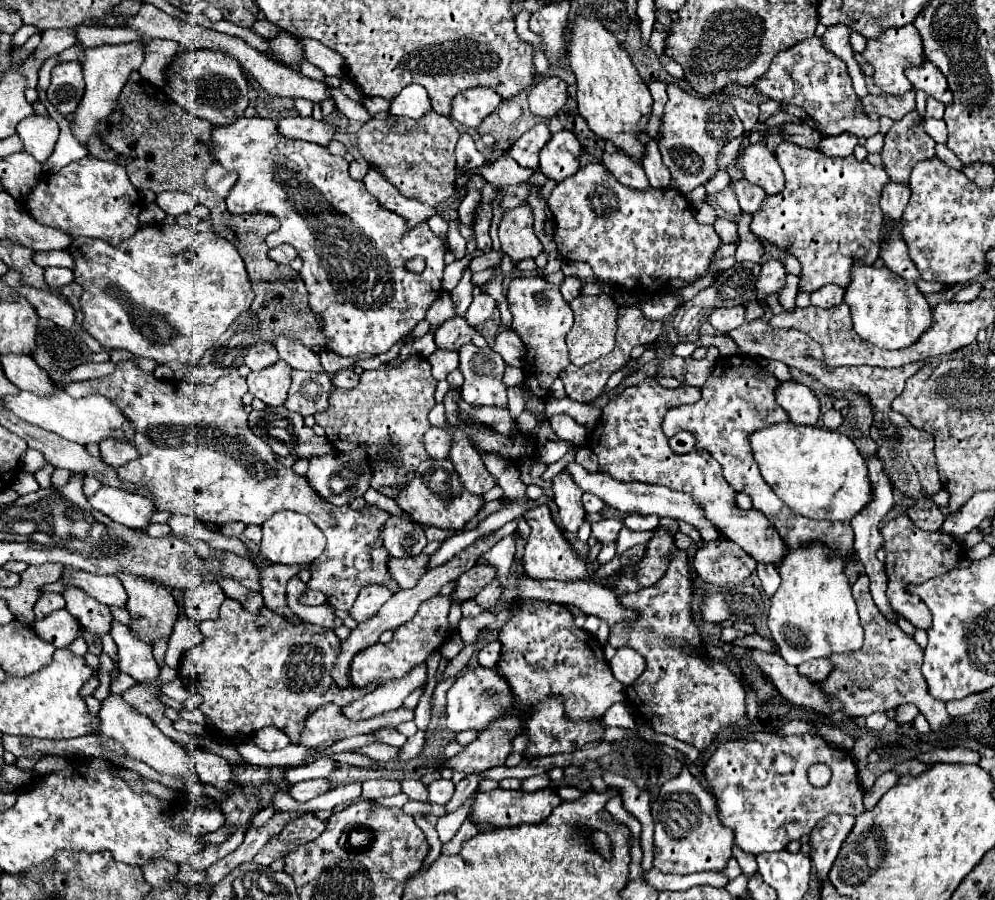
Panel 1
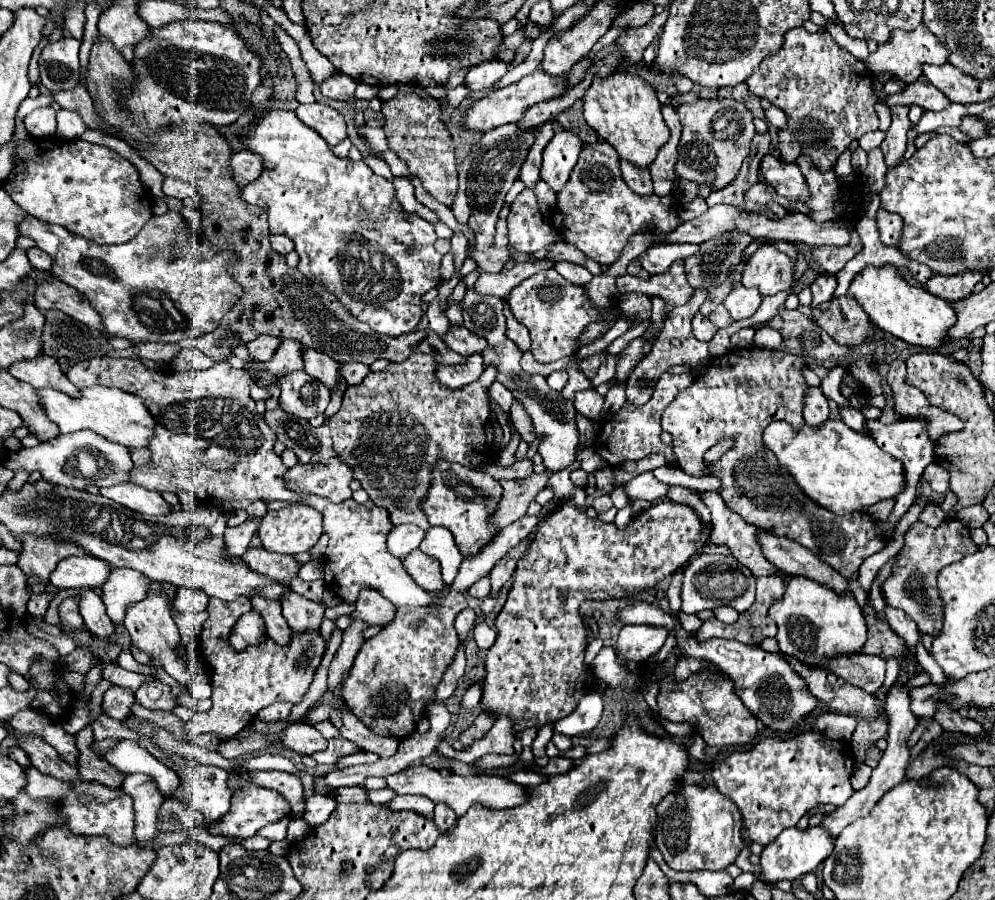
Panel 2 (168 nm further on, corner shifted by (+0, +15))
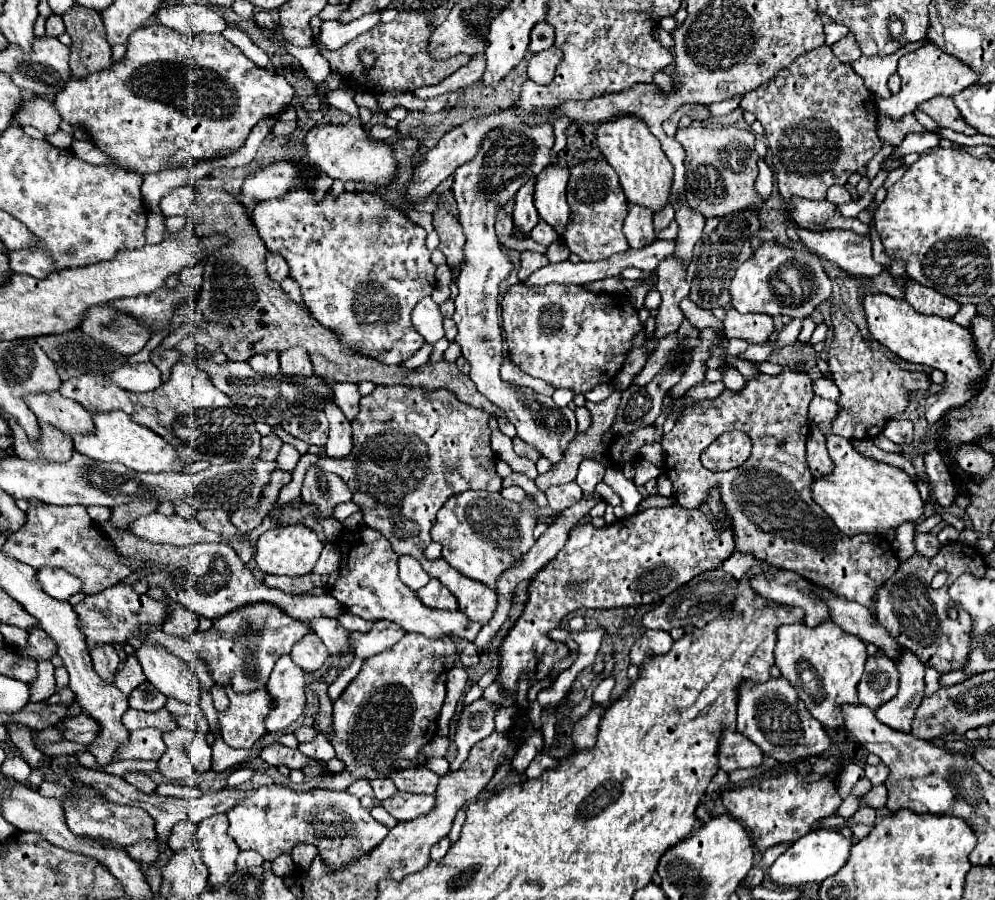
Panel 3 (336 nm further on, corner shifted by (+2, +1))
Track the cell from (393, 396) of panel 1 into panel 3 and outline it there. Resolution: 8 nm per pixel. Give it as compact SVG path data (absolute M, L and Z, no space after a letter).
M376 386L368 396L360 398L360 414L356 422L352 422L352 432L352 454L344 462L321 458L316 462L318 467L338 474L350 486L354 494L352 500L362 508L366 526L382 532L390 540L396 554L416 558L420 566L430 574L430 578L438 578L458 598L460 610L468 618L480 622L482 626L488 624L498 606L496 594L492 594L492 590L488 590L484 584L464 578L444 560L428 560L424 556L426 546L432 542L430 530L436 524L436 514L450 496L466 490L498 492L502 488L502 478L496 474L496 454L490 448L492 432L488 428L488 414L456 402L448 390L424 394L424 390L404 390L404 386Z

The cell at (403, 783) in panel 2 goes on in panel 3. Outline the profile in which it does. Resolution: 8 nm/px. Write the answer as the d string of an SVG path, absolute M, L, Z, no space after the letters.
M398 792L392 798L384 800L382 806L400 822L414 820L418 816L424 816L432 810L434 796L428 794L412 794L412 792Z

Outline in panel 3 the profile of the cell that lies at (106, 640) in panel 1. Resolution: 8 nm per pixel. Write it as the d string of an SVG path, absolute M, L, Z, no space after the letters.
M168 698L165 708L175 716L189 715L188 705L173 698Z

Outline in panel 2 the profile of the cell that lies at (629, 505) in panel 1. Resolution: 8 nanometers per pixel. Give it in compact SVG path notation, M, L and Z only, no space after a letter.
M706 490L694 494L708 506L712 514L712 532L710 532L712 544L726 544L732 550L732 556L740 564L756 572L756 576L766 576L770 572L776 572L776 568L760 552L760 546L754 538L756 532L754 524L746 524L742 516L730 510L718 492Z

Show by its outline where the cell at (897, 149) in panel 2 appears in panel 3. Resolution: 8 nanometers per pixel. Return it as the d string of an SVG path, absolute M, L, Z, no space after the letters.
M928 42L926 46L922 46L910 54L904 54L898 62L898 74L902 78L902 90L894 98L879 98L875 101L878 112L880 110L882 114L890 116L892 120L898 120L908 112L914 112L916 106L924 100L930 100L938 94L954 96L954 94L962 92L964 88L978 82L978 76L970 66L966 66L962 60L942 52L938 46L932 46L932 42Z

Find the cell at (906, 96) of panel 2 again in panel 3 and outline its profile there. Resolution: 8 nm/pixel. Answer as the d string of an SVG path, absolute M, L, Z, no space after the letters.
M948 96L930 98L928 102L920 104L918 110L926 112L932 120L936 120L936 122L938 122L940 126L944 126L944 128L950 128L950 130L954 130L954 132L962 132L962 134L966 134L966 136L976 134L976 130L964 122L964 118L960 116L958 108L954 106L954 100L948 98Z

